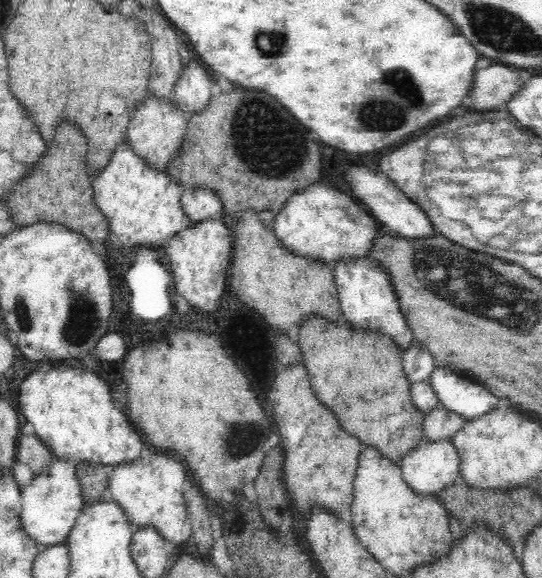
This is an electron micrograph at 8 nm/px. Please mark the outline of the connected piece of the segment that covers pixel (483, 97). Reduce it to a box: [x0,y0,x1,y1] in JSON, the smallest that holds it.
[467,63,522,112]

